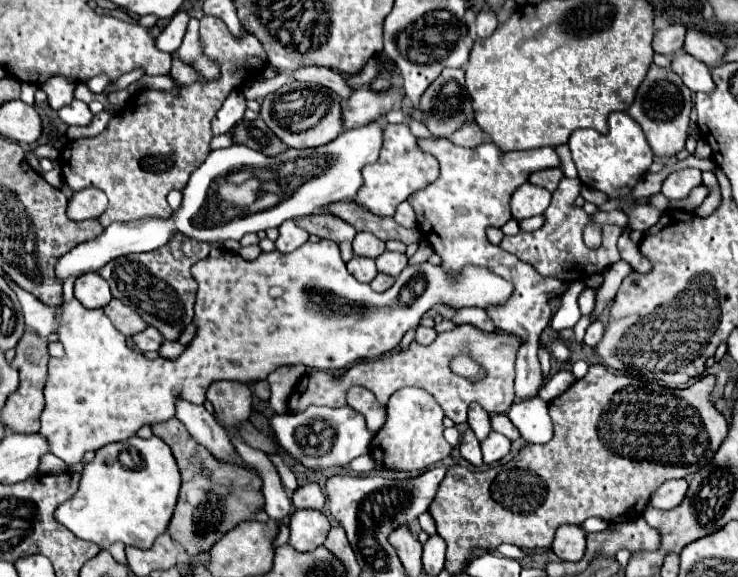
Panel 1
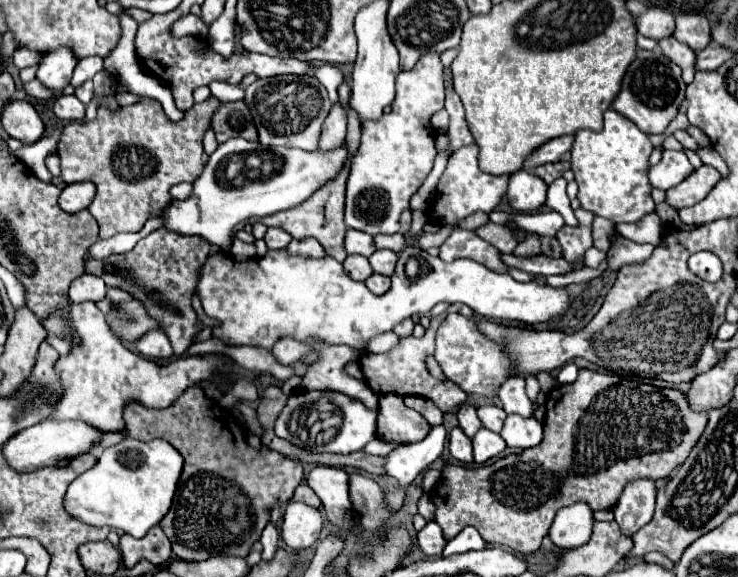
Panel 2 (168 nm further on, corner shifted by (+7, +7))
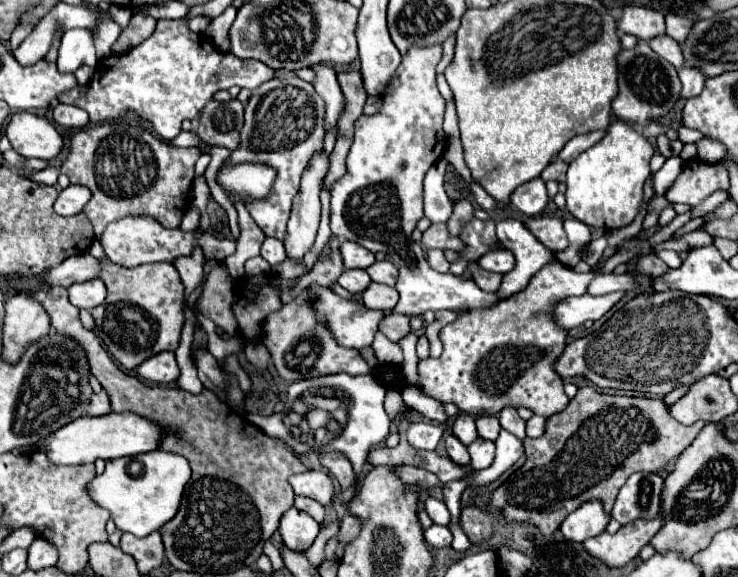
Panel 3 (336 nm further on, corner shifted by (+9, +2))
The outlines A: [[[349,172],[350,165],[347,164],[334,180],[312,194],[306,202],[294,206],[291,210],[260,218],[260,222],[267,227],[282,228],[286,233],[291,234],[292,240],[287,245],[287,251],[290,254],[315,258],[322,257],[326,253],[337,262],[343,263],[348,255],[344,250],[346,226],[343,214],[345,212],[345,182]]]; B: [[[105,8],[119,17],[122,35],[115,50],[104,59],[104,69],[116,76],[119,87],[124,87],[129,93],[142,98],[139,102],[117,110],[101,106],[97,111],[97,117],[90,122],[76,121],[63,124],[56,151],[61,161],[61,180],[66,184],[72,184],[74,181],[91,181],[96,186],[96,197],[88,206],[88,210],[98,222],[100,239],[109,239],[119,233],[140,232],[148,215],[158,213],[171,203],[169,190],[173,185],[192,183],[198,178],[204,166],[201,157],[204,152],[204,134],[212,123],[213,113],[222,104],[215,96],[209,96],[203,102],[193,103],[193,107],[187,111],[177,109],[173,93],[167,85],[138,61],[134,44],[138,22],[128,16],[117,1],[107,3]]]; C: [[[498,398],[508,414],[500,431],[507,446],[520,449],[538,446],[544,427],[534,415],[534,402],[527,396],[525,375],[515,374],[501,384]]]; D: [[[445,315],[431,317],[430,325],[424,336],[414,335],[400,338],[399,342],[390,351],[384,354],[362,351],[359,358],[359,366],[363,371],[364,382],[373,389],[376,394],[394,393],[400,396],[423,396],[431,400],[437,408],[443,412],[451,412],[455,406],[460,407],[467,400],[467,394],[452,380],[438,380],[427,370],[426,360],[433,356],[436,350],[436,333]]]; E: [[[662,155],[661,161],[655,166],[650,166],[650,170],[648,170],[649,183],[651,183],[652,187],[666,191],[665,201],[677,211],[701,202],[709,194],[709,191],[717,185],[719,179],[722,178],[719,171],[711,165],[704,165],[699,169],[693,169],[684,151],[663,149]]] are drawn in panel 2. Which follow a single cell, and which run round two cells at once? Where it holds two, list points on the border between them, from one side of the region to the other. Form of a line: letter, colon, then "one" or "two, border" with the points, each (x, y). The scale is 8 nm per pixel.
A: two, border (292, 239), (313, 236), (319, 242), (324, 252)
B: two, border (142, 97), (156, 99), (171, 119), (181, 118), (184, 111)
C: two, border (508, 415), (510, 413), (519, 413), (522, 416), (533, 415)
D: one
E: two, border (694, 170), (680, 182), (666, 191)

